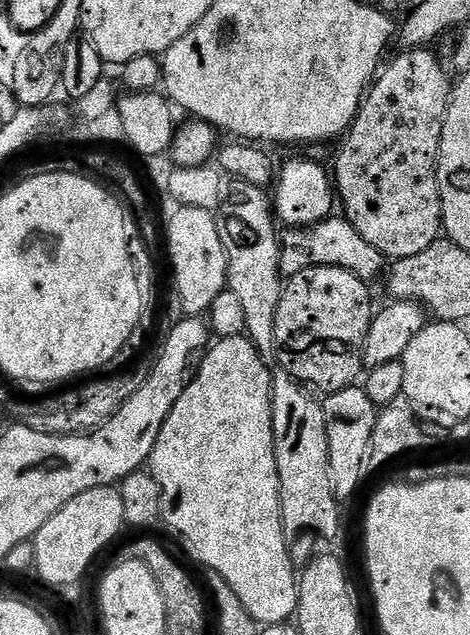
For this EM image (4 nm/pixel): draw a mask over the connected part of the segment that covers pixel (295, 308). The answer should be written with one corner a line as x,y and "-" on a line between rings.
318,265
287,277
274,322
279,367
317,393
353,387
362,376
362,353
374,315
368,288
365,280
338,266

